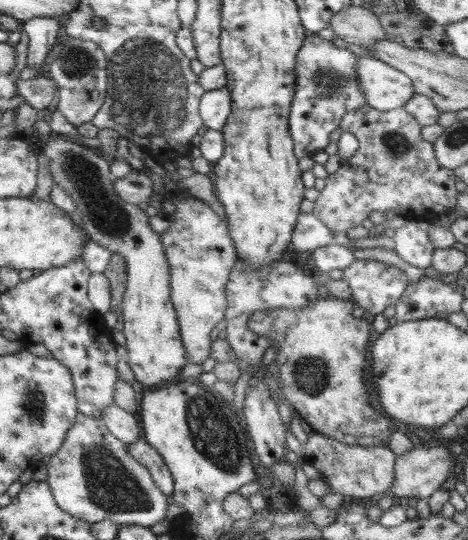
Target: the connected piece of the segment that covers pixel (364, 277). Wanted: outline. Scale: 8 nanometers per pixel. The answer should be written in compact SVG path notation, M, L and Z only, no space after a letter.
M355 259L343 270L343 279L350 286L357 307L374 315L395 306L410 282L399 267L378 259Z

